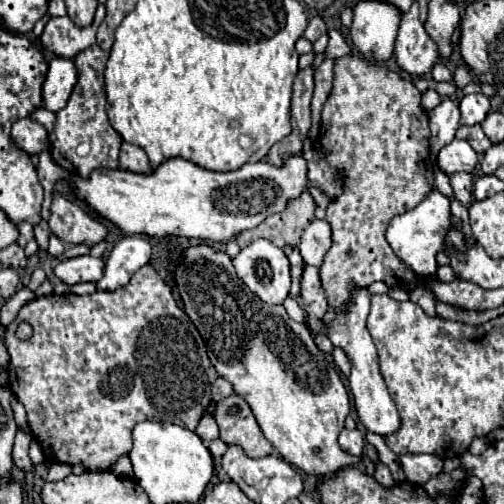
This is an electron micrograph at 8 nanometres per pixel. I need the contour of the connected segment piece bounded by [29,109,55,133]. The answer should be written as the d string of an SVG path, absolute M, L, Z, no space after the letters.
M35 109L29 117L43 125L49 133L53 131L53 123L55 123L55 115L53 115L53 113L43 113L43 109Z

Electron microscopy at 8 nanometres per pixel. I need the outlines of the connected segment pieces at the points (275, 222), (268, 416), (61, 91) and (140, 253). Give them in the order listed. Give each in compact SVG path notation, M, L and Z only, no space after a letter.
M303 191L301 197L289 201L285 211L267 217L263 223L259 223L255 229L241 231L237 235L239 247L245 247L253 243L259 237L269 239L277 247L297 247L301 233L315 221L315 201L309 195L309 191Z
M209 245L187 247L183 251L183 261L173 269L173 279L175 289L183 299L185 313L193 325L197 325L197 331L207 343L213 367L233 385L235 393L249 403L263 435L287 463L303 469L309 475L331 475L341 467L362 461L363 456L349 455L341 451L337 443L337 435L341 433L345 417L349 415L349 395L335 367L331 367L333 361L317 349L305 323L293 321L283 305L267 305L253 295L237 277L231 257L223 251L215 251Z
M53 57L49 61L49 69L41 87L43 107L47 111L57 113L65 107L65 101L69 99L73 87L77 83L77 67L71 59Z
M129 235L117 241L113 247L107 263L105 263L105 275L97 283L99 291L113 291L121 289L129 283L133 273L141 269L145 263L149 263L151 257L151 243L141 235Z

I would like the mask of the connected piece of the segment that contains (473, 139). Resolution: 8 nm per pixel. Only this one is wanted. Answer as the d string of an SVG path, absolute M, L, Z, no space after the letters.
M463 125L463 127L459 127L459 129L457 129L457 139L469 141L469 145L471 145L477 153L485 153L485 151L493 145L493 143L487 139L487 135L483 133L481 125L473 125L473 127Z

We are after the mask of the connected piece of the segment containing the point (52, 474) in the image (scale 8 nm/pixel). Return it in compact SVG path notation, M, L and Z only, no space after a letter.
M52 463L48 470L47 481L55 482L64 479L72 473L72 466L66 463Z

